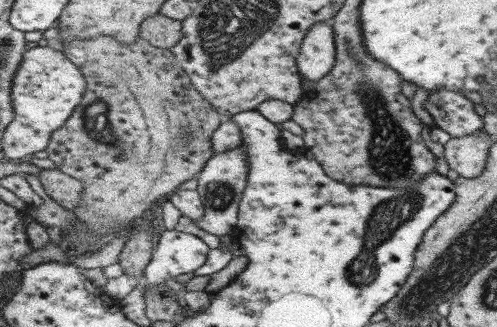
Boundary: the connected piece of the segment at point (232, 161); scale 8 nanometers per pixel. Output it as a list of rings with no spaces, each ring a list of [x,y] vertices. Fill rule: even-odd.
[[[243,144],[236,150],[213,155],[203,171],[197,175],[197,191],[204,202],[205,215],[202,220],[193,223],[217,237],[230,235],[240,222],[240,203],[248,186],[248,176],[249,160]]]

